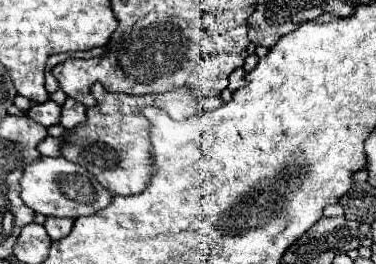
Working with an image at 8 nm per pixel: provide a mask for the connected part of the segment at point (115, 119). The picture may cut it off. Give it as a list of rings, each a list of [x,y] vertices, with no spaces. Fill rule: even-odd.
[[[99,82],[91,86],[91,94],[95,96],[97,104],[87,108],[85,124],[65,132],[61,156],[69,162],[85,166],[103,186],[111,186],[109,192],[113,196],[131,196],[149,184],[153,174],[151,152],[149,152],[149,124],[145,116],[139,112],[145,106],[159,106],[163,110],[195,110],[201,112],[197,98],[191,94],[189,88],[175,88],[163,94],[145,94],[145,96],[131,96],[131,94],[111,94]]]

